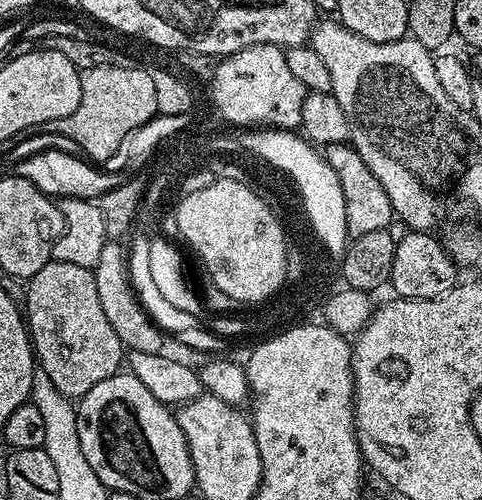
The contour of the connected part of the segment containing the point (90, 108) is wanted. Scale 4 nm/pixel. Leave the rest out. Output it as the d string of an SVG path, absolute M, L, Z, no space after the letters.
M104 65L96 69L84 69L82 76L82 96L76 113L48 121L42 128L45 131L58 131L69 140L76 141L84 153L98 155L98 159L123 150L124 144L134 131L144 126L158 115L156 105L156 85L154 76L142 67L113 67Z

